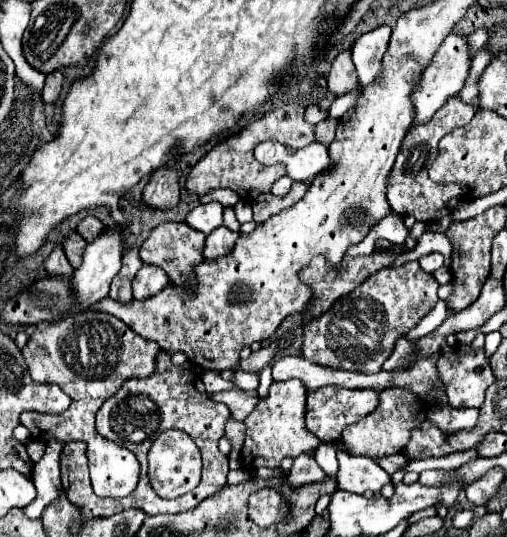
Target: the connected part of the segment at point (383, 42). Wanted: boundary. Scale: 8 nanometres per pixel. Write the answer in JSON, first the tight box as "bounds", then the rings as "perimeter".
{"bounds":[353,25,391,85],"perimeter":[[[381,25],[365,35],[361,35],[353,49],[353,63],[357,67],[357,75],[359,75],[359,85],[369,85],[379,69],[381,69],[381,55],[387,51],[387,43],[391,37],[391,27],[389,25]]]}

